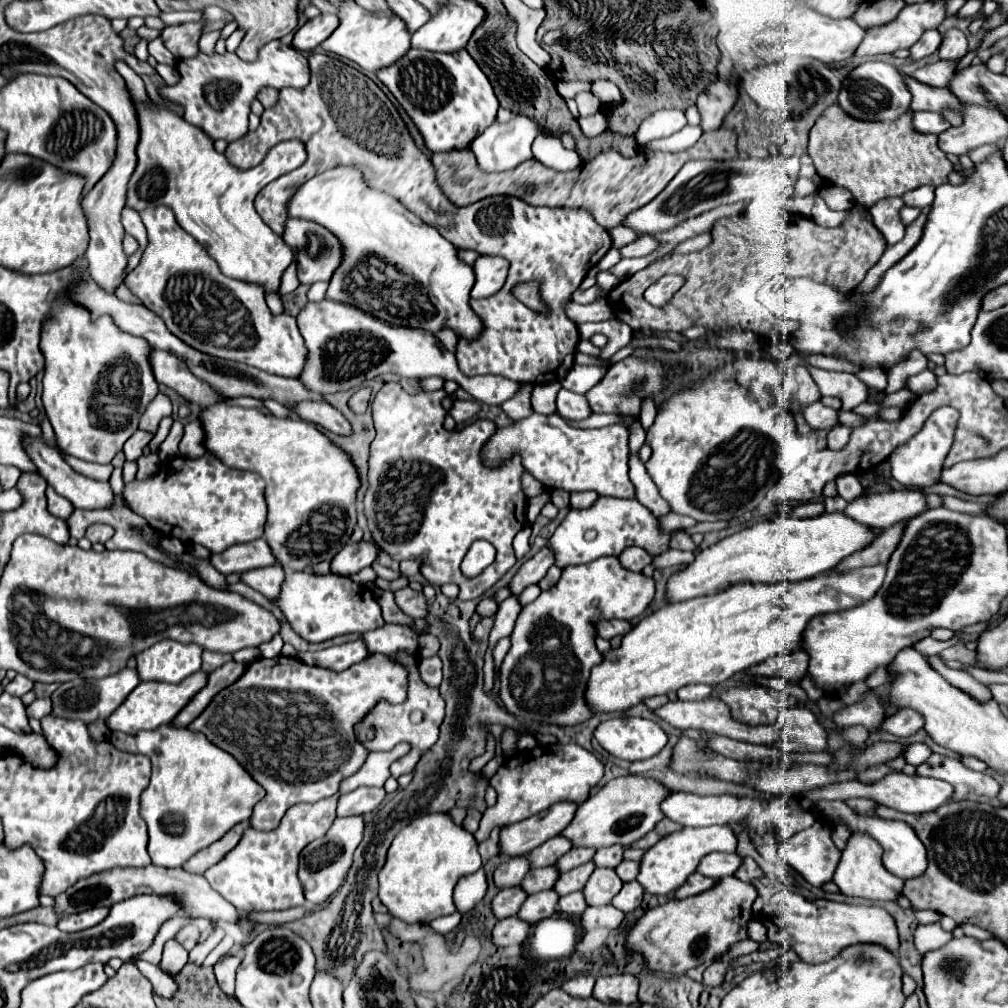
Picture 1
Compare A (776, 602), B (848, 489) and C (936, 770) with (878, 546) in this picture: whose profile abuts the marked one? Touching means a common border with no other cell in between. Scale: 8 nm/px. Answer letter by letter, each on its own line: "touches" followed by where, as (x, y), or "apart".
A: touches (857, 568)
B: apart
C: apart

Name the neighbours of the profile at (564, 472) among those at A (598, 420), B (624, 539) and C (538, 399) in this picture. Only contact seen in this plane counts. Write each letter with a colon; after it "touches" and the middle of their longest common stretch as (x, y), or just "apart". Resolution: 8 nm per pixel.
A: touches (590, 428)
B: touches (616, 497)
C: touches (545, 414)

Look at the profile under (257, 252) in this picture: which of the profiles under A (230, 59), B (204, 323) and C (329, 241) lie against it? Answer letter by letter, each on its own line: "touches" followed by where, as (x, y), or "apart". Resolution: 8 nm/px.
A: touches (198, 127)
B: touches (204, 247)
C: touches (289, 246)

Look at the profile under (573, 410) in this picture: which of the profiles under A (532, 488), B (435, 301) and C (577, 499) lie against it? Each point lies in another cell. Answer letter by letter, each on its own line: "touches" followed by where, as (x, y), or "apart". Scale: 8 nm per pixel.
A: apart
B: apart
C: apart

